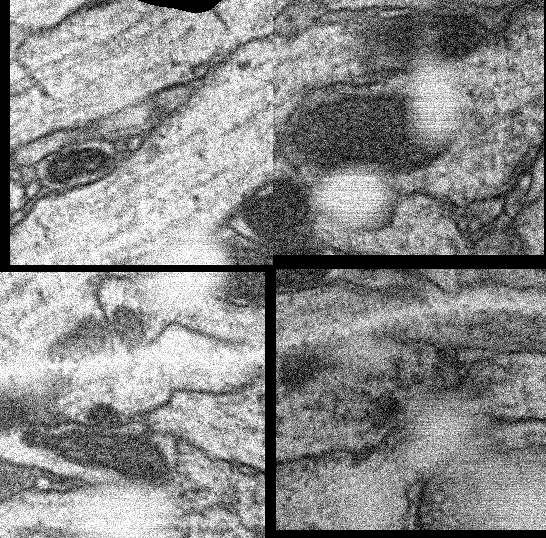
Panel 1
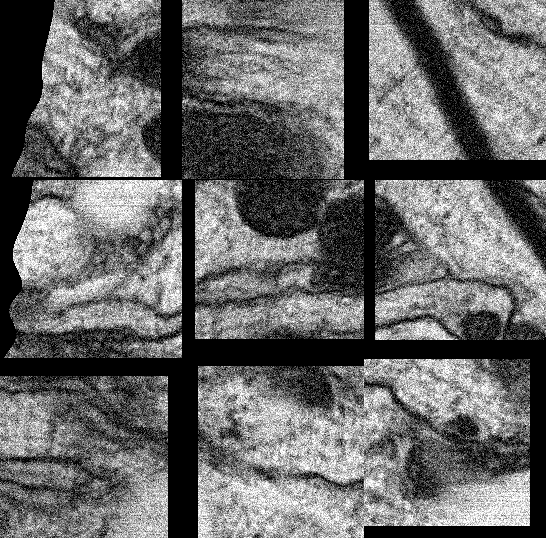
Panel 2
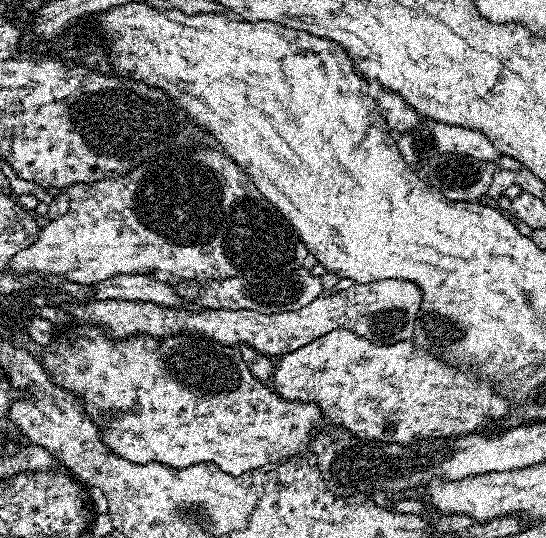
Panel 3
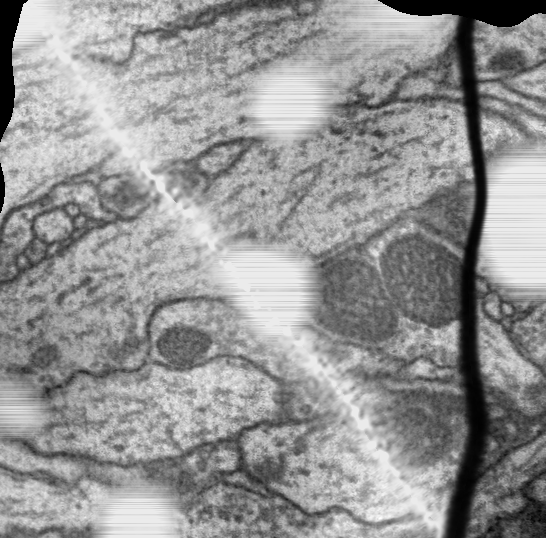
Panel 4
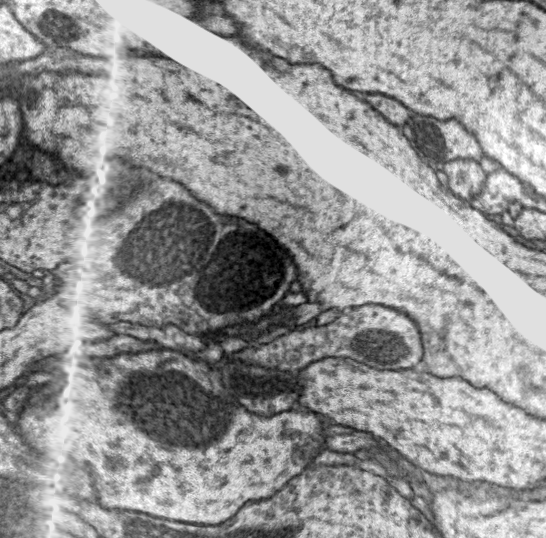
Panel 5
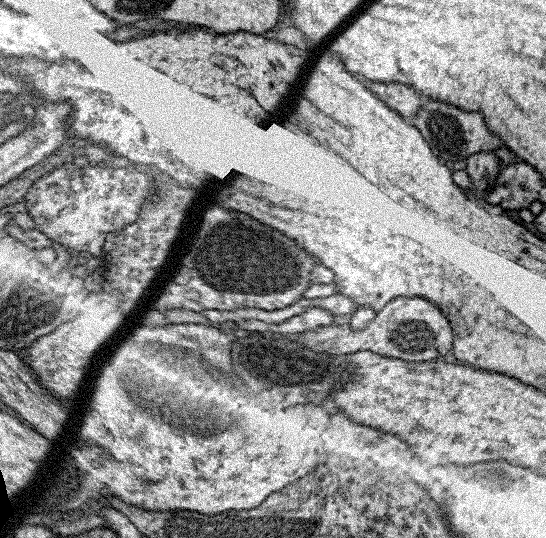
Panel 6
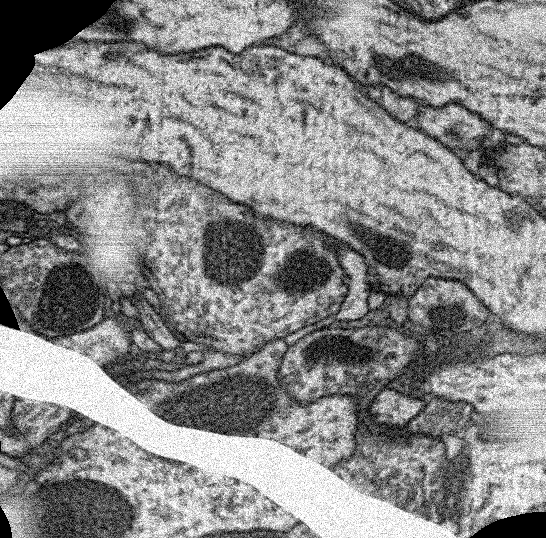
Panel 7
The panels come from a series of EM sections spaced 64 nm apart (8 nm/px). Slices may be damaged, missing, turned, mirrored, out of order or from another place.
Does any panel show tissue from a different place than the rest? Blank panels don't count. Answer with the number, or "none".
none

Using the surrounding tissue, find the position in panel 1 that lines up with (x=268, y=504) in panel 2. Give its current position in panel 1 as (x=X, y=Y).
(x=356, y=491)

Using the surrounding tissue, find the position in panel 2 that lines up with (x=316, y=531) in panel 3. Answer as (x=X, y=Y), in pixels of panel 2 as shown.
(x=397, y=520)

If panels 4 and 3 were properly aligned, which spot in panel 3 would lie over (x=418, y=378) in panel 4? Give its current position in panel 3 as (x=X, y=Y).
(x=193, y=301)

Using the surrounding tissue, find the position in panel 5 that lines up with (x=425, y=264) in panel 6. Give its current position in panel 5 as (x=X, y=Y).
(x=398, y=276)

